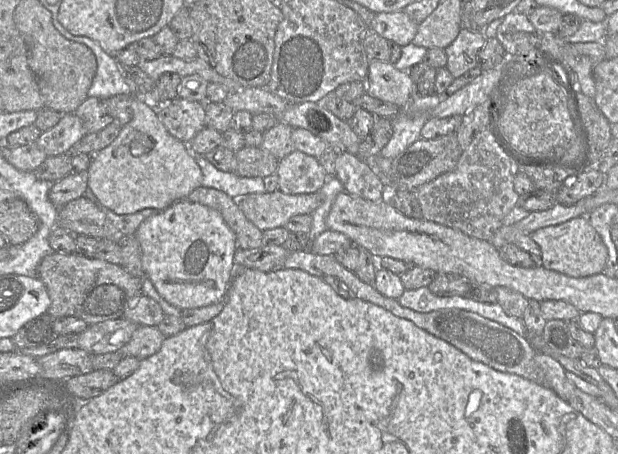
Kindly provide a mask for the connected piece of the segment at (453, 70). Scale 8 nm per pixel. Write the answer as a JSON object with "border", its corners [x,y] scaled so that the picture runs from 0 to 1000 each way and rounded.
{"border":[[[748,59],[738,86],[718,108],[723,121],[723,152],[733,172],[772,145],[772,119],[786,90],[780,70]]]}

